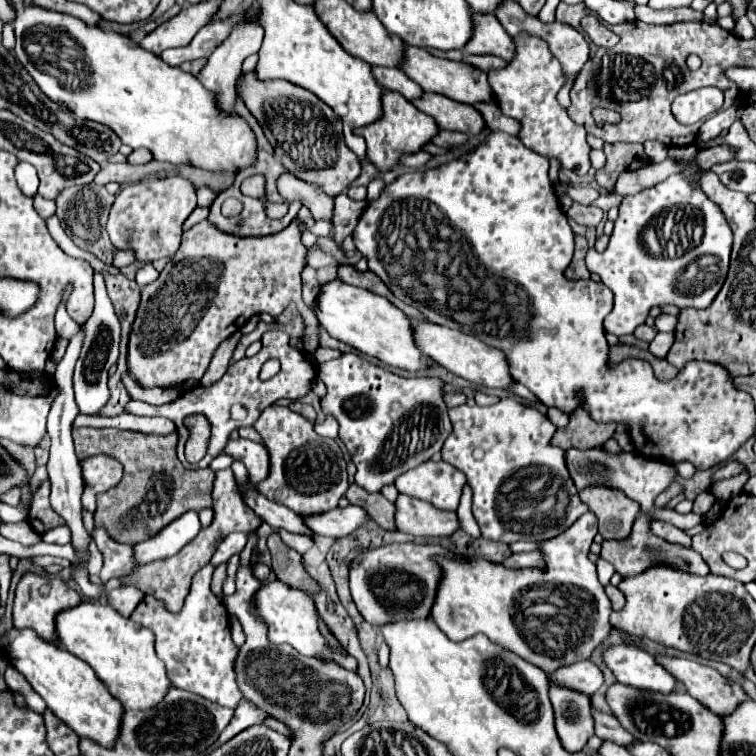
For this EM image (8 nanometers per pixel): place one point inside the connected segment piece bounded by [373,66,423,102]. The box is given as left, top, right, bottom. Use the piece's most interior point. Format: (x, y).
(389, 78)

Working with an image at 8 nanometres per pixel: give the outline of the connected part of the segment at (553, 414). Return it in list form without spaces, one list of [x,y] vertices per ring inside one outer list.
[[[555,407],[549,408],[547,415],[551,422],[557,427],[565,427],[569,422],[569,415]]]

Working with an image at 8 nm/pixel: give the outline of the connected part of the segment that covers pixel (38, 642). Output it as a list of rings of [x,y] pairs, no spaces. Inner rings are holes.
[[[11,630],[3,638],[3,650],[9,662],[27,678],[27,682],[37,690],[39,696],[47,702],[47,708],[67,724],[79,738],[91,738],[103,748],[115,746],[119,740],[119,726],[123,720],[121,702],[107,690],[107,684],[101,682],[93,668],[73,656],[71,652],[43,642],[33,630]]]

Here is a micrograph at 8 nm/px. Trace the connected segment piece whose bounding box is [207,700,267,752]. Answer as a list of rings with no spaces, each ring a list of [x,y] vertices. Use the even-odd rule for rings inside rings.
[[[241,700],[241,702],[239,702],[239,706],[235,708],[235,714],[233,714],[233,718],[231,718],[229,726],[223,730],[223,734],[221,734],[221,736],[219,736],[219,740],[217,740],[217,744],[215,744],[215,746],[211,746],[207,752],[211,752],[213,748],[217,748],[219,744],[227,742],[229,738],[233,738],[235,734],[239,734],[241,730],[245,730],[245,728],[249,728],[249,726],[253,726],[253,724],[261,724],[265,718],[267,718],[267,714],[265,714],[265,712],[261,712],[261,710],[259,710],[257,706],[253,706],[251,702]]]

